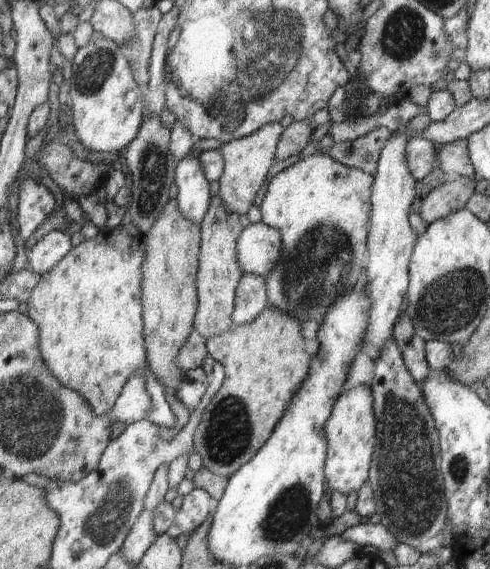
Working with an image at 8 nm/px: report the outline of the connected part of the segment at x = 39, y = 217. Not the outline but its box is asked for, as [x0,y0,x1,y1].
[19,178,60,240]

